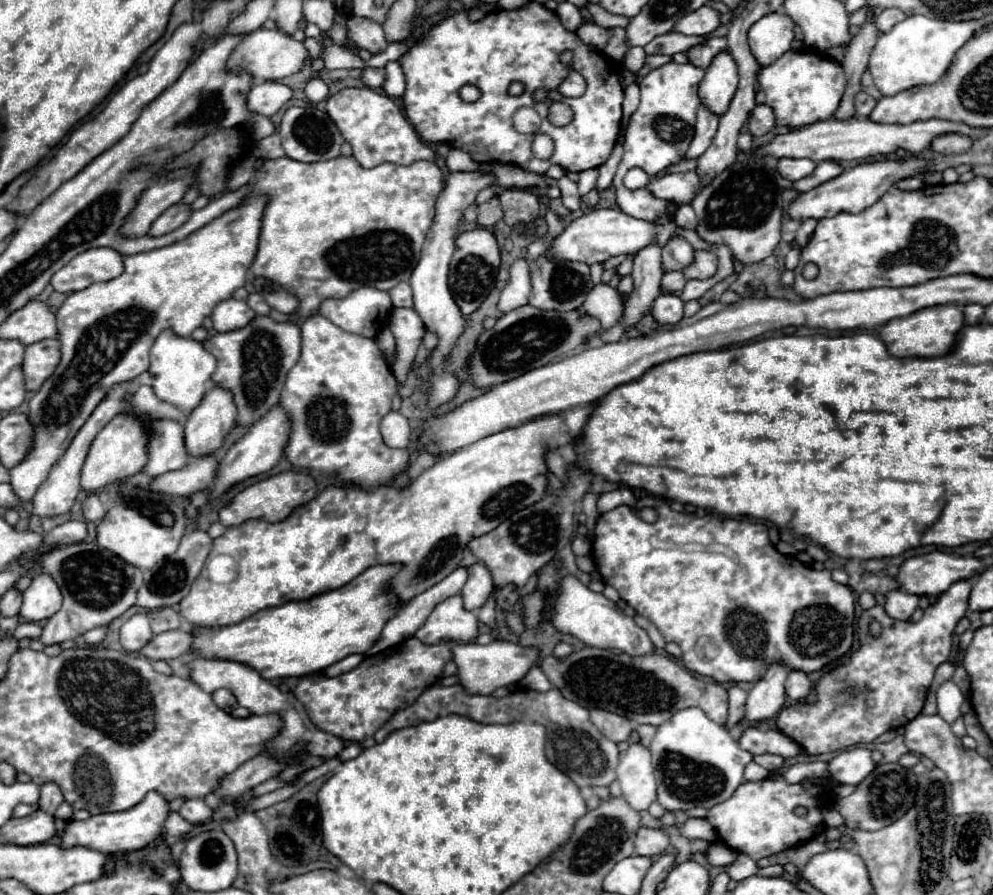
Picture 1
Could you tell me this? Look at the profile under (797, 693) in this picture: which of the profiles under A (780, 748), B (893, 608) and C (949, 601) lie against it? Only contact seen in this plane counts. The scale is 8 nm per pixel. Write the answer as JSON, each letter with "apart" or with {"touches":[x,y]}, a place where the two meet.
{"A":"apart","B":"apart","C":{"touches":[798,701]}}

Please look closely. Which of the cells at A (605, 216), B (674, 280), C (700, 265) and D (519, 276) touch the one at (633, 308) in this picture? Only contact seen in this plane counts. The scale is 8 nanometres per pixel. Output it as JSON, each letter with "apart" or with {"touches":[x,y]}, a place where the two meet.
{"A":{"touches":[648,246]},"B":{"touches":[660,283]},"C":"apart","D":"apart"}

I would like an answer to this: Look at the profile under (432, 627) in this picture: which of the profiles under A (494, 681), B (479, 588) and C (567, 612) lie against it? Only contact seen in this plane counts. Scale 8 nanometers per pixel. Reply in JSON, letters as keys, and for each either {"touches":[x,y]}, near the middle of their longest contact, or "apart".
{"A":{"touches":[464,641]},"B":{"touches":[464,605]},"C":"apart"}

